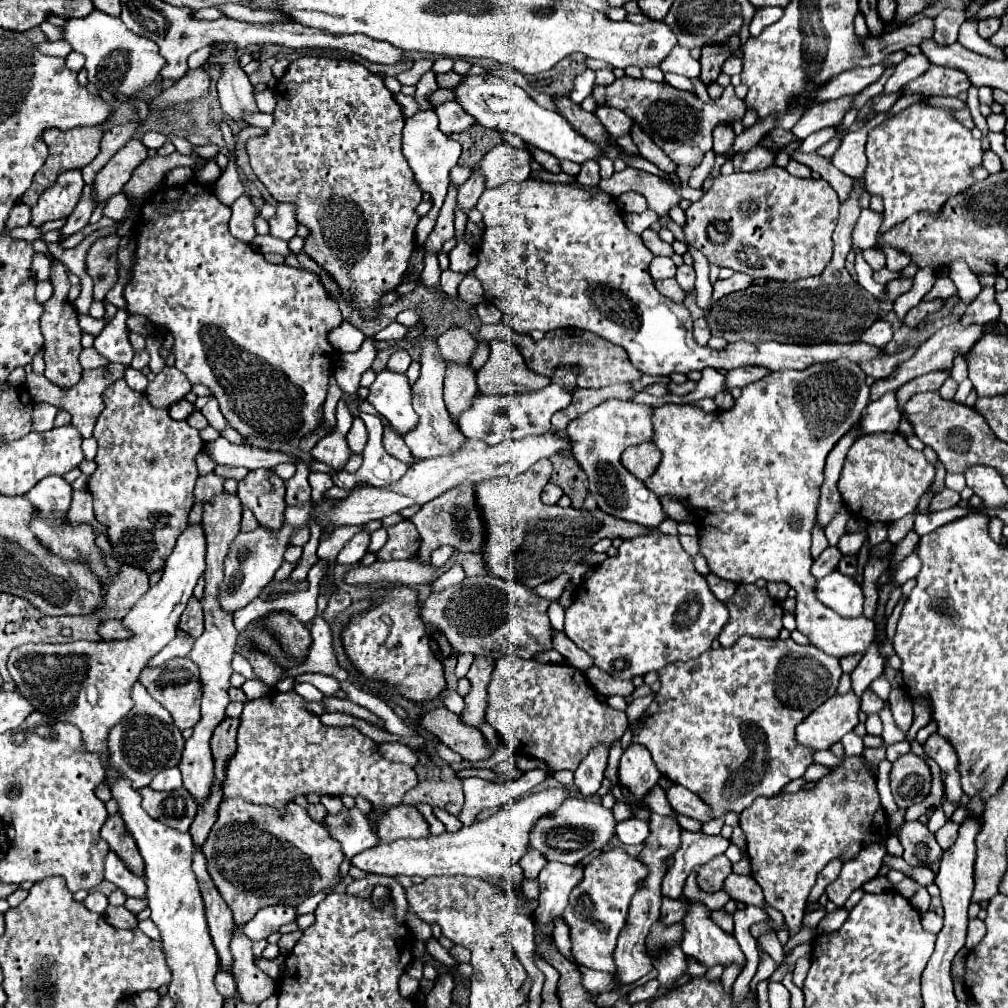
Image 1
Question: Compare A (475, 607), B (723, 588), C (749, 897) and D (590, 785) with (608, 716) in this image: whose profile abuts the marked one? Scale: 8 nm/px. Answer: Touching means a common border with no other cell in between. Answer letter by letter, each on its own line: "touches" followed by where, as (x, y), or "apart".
A: touches (515, 654)
B: apart
C: apart
D: touches (589, 752)

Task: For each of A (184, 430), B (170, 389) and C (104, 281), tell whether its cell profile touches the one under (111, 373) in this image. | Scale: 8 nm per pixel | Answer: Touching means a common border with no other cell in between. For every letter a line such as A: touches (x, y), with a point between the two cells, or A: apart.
A: touches (103, 402)
B: apart
C: apart

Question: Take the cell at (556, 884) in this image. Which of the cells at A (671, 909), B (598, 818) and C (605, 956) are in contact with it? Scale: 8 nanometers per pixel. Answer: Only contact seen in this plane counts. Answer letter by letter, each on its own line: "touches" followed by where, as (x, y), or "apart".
A: apart
B: touches (564, 863)
C: touches (571, 891)

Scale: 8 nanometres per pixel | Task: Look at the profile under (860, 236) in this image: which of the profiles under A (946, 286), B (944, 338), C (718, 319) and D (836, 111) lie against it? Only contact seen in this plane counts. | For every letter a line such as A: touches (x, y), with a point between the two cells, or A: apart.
A: apart
B: apart
C: touches (852, 228)
D: apart

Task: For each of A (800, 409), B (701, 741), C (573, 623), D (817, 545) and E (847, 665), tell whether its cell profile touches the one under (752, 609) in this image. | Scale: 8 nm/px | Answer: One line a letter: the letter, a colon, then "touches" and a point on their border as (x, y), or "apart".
A: touches (745, 583)
B: touches (750, 636)
C: touches (726, 621)
D: apart
E: apart

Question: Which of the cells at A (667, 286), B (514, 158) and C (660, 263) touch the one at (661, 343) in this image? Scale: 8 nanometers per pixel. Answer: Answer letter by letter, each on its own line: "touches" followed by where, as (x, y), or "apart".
A: touches (664, 295)
B: touches (508, 182)
C: touches (648, 269)

